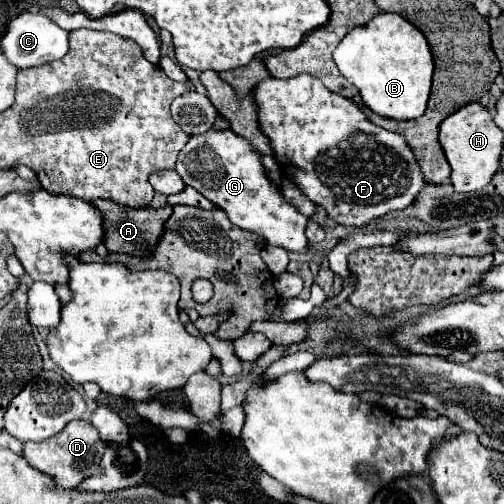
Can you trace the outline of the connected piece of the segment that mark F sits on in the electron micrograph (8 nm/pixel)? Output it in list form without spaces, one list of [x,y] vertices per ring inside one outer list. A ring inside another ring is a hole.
[[[295,75],[291,79],[269,77],[255,87],[255,95],[259,105],[259,125],[271,139],[275,161],[315,205],[327,209],[333,221],[357,227],[367,225],[371,219],[389,211],[405,209],[423,189],[423,175],[405,139],[373,125],[353,99],[331,93],[313,75]]]

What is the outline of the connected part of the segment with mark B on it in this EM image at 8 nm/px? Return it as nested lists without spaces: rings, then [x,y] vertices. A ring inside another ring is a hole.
[[[379,13],[369,23],[355,27],[355,31],[343,37],[333,53],[333,59],[343,77],[361,91],[361,101],[375,113],[389,119],[417,119],[425,113],[433,77],[433,55],[423,33],[397,13]]]

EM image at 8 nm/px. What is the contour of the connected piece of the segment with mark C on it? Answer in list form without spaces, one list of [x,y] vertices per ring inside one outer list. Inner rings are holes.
[[[25,11],[21,15],[17,15],[7,29],[7,35],[1,41],[1,51],[7,55],[7,59],[11,59],[11,63],[15,63],[15,67],[19,69],[27,69],[27,67],[35,67],[35,65],[43,65],[47,61],[55,61],[61,59],[67,51],[69,51],[69,31],[61,29],[57,23],[53,23],[51,19],[47,19],[43,13],[31,13]]]

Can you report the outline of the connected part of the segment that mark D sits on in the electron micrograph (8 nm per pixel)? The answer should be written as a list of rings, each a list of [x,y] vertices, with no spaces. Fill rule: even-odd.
[[[69,421],[63,427],[63,431],[59,431],[57,435],[41,443],[31,443],[31,441],[25,443],[23,455],[31,463],[31,467],[55,477],[55,481],[61,487],[77,487],[83,479],[91,475],[93,469],[97,469],[105,449],[107,449],[107,443],[103,443],[103,439],[99,437],[99,433],[89,421]]]

